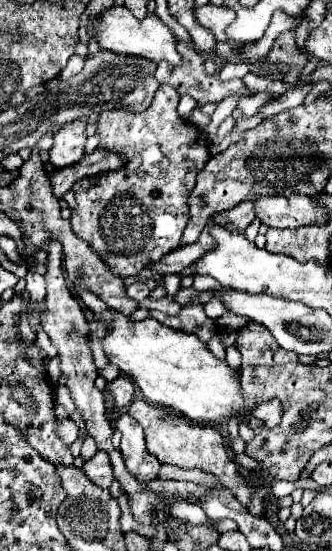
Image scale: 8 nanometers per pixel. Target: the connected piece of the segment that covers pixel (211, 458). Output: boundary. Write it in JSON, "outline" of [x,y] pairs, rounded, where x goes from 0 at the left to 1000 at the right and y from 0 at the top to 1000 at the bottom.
{"outline":[[[401,726],[383,744],[437,780],[437,802],[449,824],[461,824],[485,842],[521,842],[539,849],[599,849],[611,857],[630,857],[654,864],[708,900],[714,907],[750,922],[762,904],[762,886],[732,875],[714,842],[702,838],[696,824],[678,820],[672,791],[642,773],[587,773],[581,766],[563,766],[563,759],[545,759],[485,737],[461,737],[437,726]]]}

